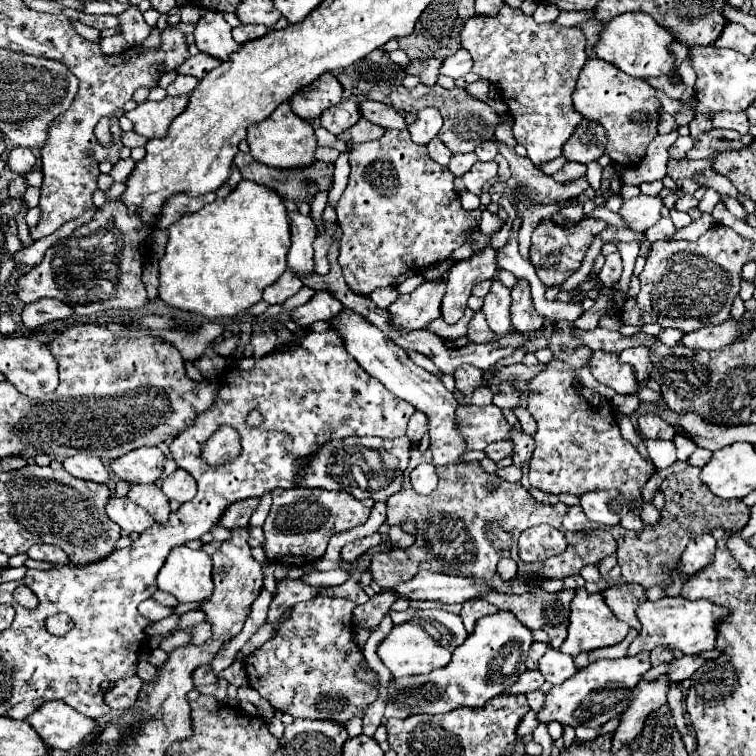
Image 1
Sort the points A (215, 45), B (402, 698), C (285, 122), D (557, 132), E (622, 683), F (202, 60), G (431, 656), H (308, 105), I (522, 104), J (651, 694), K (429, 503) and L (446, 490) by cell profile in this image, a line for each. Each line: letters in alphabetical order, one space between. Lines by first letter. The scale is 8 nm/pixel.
A
B
C
D I
E
F
G
H
J
K L

